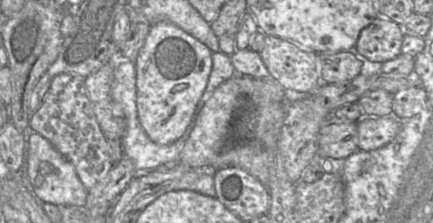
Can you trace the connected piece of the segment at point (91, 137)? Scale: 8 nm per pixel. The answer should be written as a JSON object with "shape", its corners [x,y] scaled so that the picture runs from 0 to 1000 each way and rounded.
{"shape":[[[176,327],[122,345],[90,484],[67,529],[65,570],[109,623],[171,744],[199,852],[240,798],[263,740],[247,623],[206,448],[196,350]]]}

